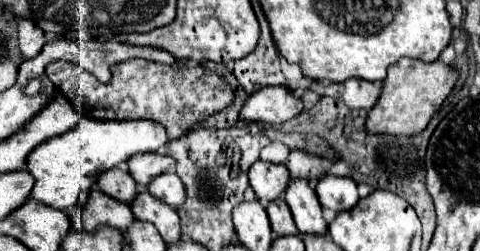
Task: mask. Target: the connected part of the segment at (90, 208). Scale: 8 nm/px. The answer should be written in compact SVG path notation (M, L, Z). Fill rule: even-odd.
M92 189L88 203L84 207L75 207L74 214L69 217L70 221L74 217L79 217L85 231L96 231L102 225L110 225L114 229L124 231L134 221L134 215L126 203L110 199L100 189Z

